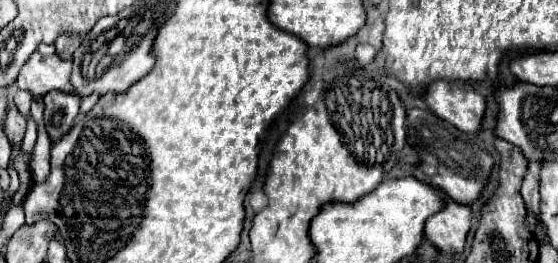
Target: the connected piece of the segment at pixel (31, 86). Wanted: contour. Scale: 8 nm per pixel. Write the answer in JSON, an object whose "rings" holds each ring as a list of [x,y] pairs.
{"rings":[[[33,52],[19,72],[17,86],[19,90],[31,92],[33,96],[45,96],[51,90],[73,92],[69,76],[71,60],[61,60],[55,54],[41,56],[39,52]]]}

